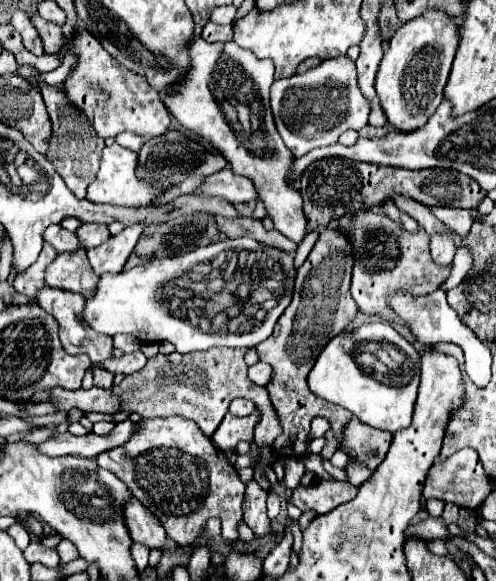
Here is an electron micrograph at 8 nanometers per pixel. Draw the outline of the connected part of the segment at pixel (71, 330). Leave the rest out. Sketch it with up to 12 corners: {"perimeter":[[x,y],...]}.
{"perimeter":[[39,290],[67,354],[113,358],[113,338],[83,322],[81,294]]}

